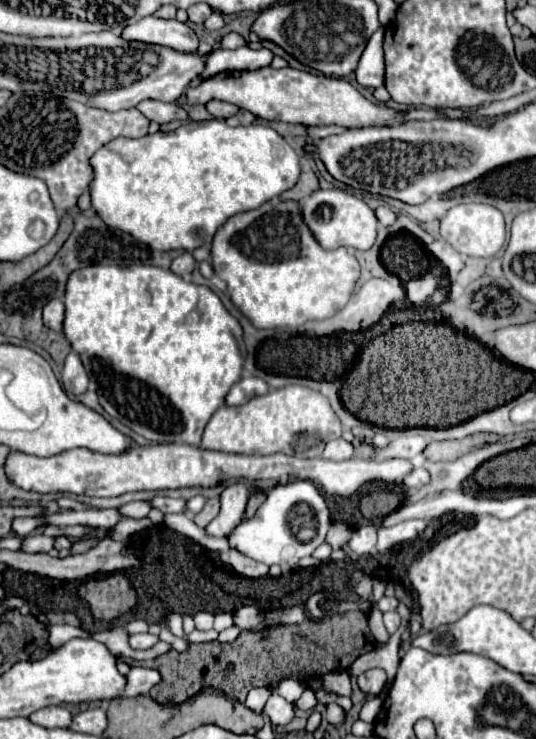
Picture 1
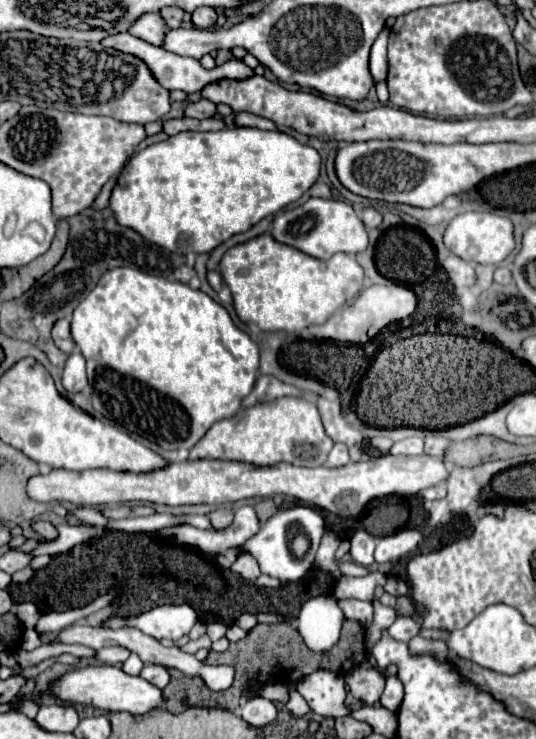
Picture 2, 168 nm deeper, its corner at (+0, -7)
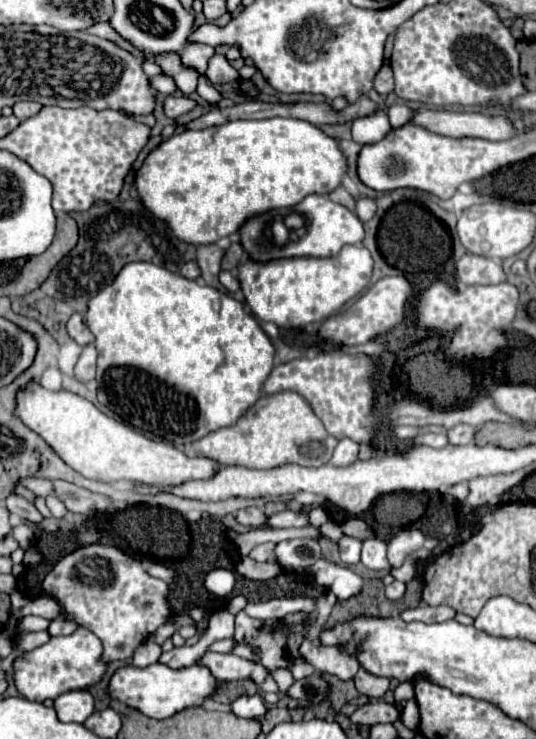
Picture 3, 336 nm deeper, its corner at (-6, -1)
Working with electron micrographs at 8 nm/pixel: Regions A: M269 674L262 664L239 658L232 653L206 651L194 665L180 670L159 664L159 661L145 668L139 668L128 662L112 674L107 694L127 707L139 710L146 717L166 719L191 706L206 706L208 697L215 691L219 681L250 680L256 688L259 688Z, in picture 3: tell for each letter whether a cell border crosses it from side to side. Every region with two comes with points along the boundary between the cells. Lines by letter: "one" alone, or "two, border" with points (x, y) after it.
A: two, border (194, 663), (203, 665), (218, 681)

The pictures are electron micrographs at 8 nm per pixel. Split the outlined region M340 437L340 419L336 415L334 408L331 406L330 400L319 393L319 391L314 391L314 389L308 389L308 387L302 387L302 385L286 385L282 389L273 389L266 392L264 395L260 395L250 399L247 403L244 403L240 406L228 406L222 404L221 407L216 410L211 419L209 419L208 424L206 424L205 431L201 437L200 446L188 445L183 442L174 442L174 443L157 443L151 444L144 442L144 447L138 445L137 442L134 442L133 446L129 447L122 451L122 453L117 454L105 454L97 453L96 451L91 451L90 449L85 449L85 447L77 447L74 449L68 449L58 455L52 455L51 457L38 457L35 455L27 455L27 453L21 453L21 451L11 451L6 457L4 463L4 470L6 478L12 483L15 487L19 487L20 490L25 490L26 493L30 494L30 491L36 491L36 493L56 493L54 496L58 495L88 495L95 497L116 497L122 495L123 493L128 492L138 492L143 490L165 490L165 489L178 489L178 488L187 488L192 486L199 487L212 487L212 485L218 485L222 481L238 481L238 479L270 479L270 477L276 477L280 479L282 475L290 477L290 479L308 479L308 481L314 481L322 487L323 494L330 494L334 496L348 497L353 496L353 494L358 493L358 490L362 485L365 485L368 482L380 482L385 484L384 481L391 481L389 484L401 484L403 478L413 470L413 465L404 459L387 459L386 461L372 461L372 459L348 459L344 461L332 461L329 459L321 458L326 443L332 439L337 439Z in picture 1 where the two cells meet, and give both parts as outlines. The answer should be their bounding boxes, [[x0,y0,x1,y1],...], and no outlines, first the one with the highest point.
[[200,385,340,458],[4,442,413,497]]

